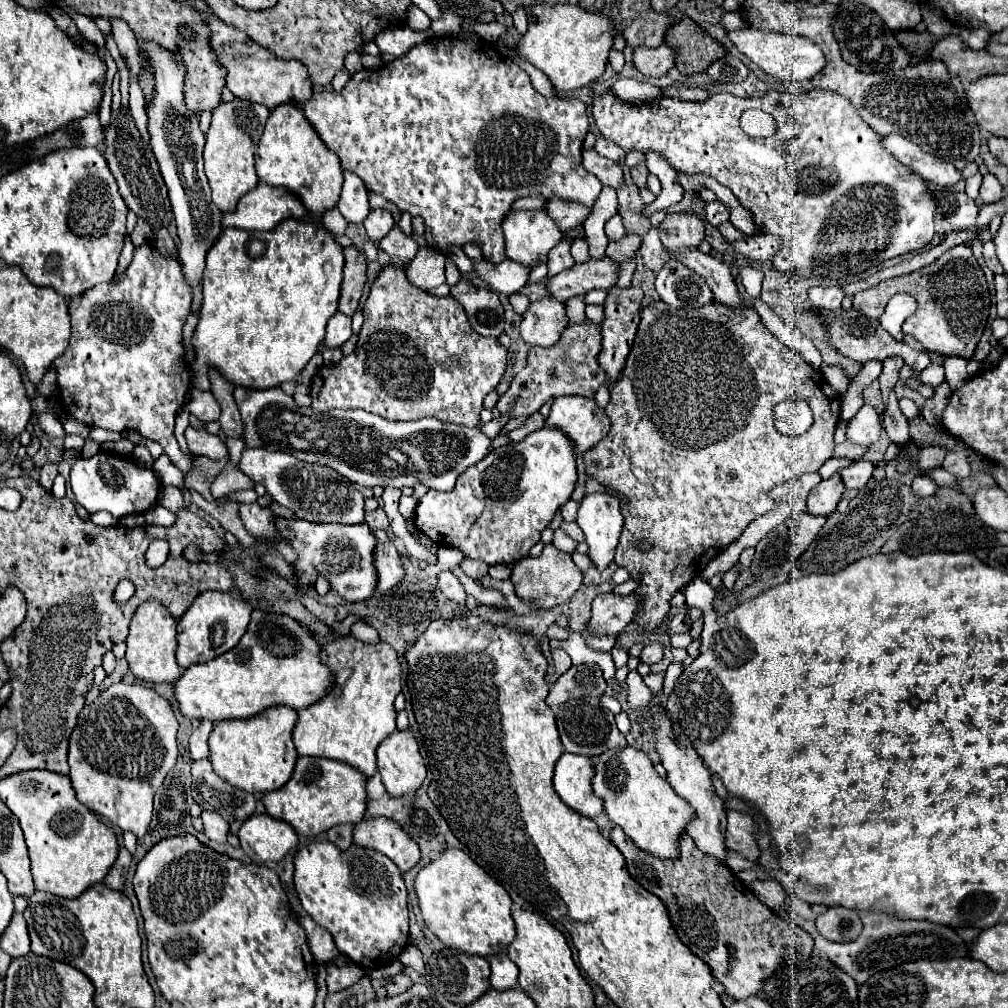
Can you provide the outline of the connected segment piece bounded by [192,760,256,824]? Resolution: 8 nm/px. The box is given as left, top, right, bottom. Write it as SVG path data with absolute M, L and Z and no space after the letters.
M196 760L196 762L192 762L192 798L194 798L194 802L202 810L220 814L228 824L232 824L234 820L248 820L254 814L254 810L256 810L256 798L254 798L254 794L244 792L244 790L234 788L228 782L224 782L212 770L212 762L210 760Z

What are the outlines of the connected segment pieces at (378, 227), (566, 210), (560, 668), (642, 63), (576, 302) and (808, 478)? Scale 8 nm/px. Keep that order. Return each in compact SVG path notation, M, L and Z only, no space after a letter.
M370 212L368 218L364 220L364 228L366 228L366 234L372 242L380 242L388 230L394 228L394 218L390 216L390 212Z
M558 198L548 200L546 206L544 206L544 212L556 222L558 230L564 232L564 234L568 230L580 226L590 214L590 210L584 210L584 206L578 206L576 202L564 202L564 200L558 200Z
M556 648L556 650L552 652L552 658L554 658L554 666L556 666L556 672L554 672L552 676L548 676L548 684L552 684L556 676L560 676L564 670L568 670L568 668L572 666L572 662L570 662L570 656L568 656L564 650L560 650L560 648Z
M666 44L652 50L634 50L634 66L644 76L664 76L674 66L674 50Z
M584 295L571 298L565 306L570 324L582 323L586 319Z
M806 472L800 478L796 478L794 482L788 482L788 486L792 488L790 492L790 512L792 514L802 514L806 512L806 496L808 492L820 482L820 474L818 472Z

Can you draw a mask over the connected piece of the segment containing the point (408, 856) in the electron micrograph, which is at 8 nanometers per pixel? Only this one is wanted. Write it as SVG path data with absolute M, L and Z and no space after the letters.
M388 818L362 820L354 828L354 842L362 848L374 848L388 856L402 872L414 868L420 860L420 848Z

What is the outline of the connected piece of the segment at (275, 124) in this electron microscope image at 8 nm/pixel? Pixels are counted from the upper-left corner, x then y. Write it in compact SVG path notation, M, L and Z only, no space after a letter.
M280 104L270 112L256 150L256 174L260 182L292 192L316 218L336 208L344 180L336 154L320 142L320 136L308 126L308 120L296 104Z

